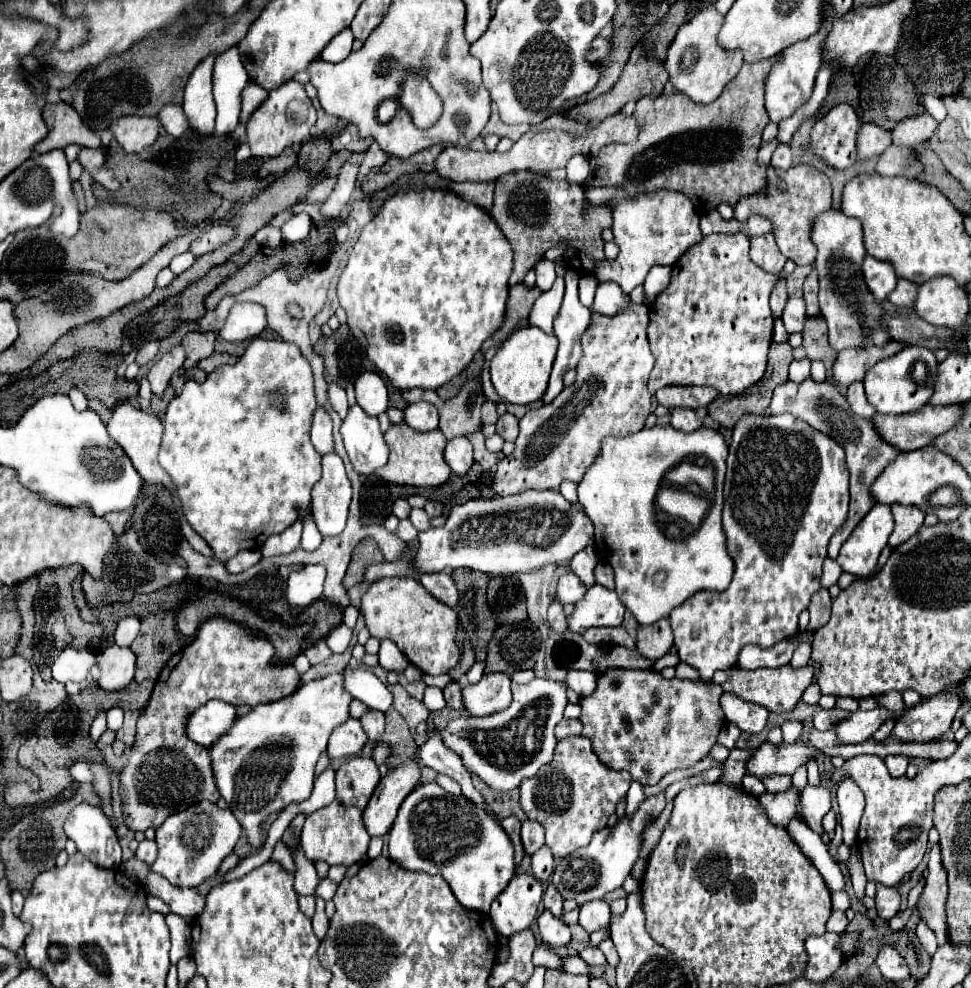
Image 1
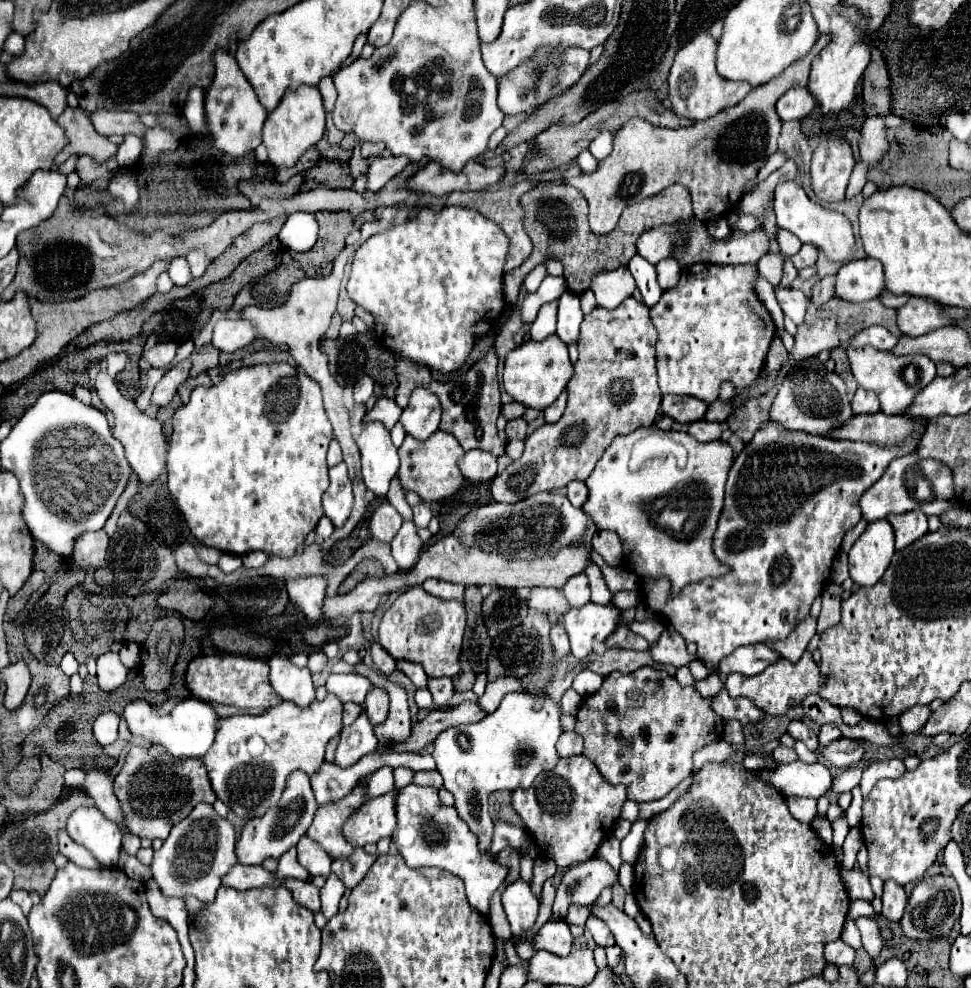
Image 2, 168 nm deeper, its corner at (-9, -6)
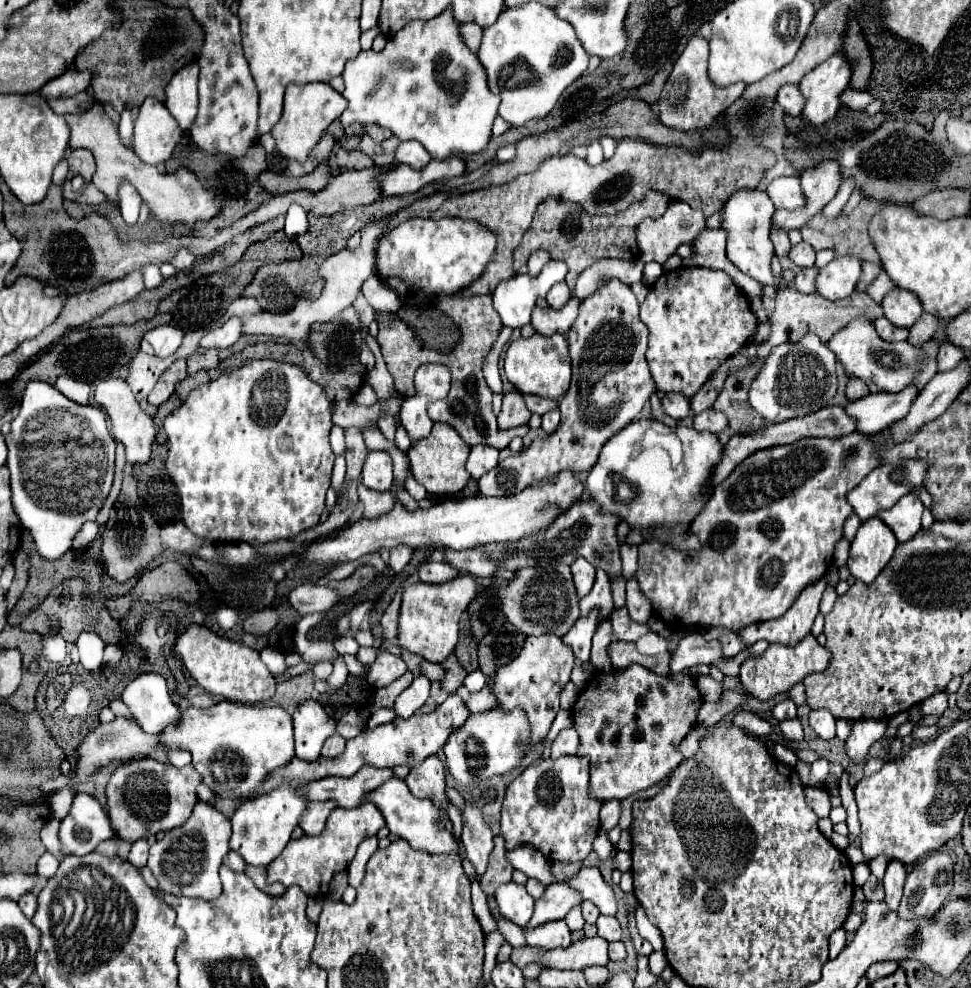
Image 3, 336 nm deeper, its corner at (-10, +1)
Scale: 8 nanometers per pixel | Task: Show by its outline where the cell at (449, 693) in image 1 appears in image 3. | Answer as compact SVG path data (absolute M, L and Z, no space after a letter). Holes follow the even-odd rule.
M422 661L420 663L420 669L422 669L422 673L430 679L430 681L442 681L442 677L444 677L444 669L442 669L442 665L436 665L436 663L430 663L430 661Z

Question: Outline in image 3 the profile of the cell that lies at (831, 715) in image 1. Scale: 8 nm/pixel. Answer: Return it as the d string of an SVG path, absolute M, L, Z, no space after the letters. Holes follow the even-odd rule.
M812 711L810 713L810 727L816 731L820 739L832 739L836 735L836 721L830 711Z

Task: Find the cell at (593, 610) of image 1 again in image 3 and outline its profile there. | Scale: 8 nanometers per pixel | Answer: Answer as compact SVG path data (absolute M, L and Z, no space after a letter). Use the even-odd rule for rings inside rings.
M590 609L588 615L580 615L578 623L572 625L572 629L562 637L574 651L576 659L580 663L590 659L590 645L592 645L592 635L596 633L596 627L600 623L598 609Z

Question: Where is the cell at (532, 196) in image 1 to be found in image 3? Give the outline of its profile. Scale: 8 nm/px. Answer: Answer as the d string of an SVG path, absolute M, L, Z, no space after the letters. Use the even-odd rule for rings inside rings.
M648 191L642 201L632 203L626 211L616 213L616 215L590 215L586 213L580 205L574 205L570 201L562 201L556 197L546 197L534 215L532 227L522 239L522 245L514 251L514 273L520 271L522 265L526 265L528 257L544 249L552 255L552 259L564 261L568 265L568 287L574 289L578 275L590 267L596 259L604 257L618 257L626 261L636 261L638 259L638 245L636 245L636 227L646 219L646 217L660 217L666 207L672 203L672 197L660 191Z

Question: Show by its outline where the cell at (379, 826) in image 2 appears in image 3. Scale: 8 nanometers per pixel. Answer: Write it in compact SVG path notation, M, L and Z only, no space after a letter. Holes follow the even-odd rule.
M362 803L354 809L342 809L336 807L328 821L326 829L316 835L316 837L302 837L296 841L290 841L286 849L268 865L268 883L284 883L286 887L298 885L306 895L310 897L326 897L328 895L328 885L330 879L336 871L342 871L350 865L354 859L356 847L366 839L376 835L384 827L384 817L382 811L374 803Z

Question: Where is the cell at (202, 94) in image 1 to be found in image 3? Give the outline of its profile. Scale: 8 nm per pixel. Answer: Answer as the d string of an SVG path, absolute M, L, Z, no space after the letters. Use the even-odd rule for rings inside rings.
M192 61L177 71L166 87L166 107L182 129L188 129L198 109L199 65Z

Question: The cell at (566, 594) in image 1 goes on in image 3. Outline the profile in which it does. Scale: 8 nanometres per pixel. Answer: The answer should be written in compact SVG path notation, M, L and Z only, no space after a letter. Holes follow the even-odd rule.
M578 557L574 563L572 563L572 577L574 577L574 587L576 587L576 593L578 597L586 597L594 585L594 567L584 559L584 557Z

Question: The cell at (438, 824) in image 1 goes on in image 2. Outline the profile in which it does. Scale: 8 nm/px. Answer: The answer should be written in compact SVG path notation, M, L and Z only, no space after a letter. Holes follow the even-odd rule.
M409 784L409 786L397 790L395 816L397 816L397 826L393 830L391 840L397 842L399 854L405 858L407 866L411 866L411 868L435 866L435 868L447 870L451 874L457 874L465 882L469 904L477 912L487 914L491 894L507 878L507 866L497 864L491 854L479 852L477 838L471 834L469 826L457 816L455 808L441 806L439 794L435 788Z

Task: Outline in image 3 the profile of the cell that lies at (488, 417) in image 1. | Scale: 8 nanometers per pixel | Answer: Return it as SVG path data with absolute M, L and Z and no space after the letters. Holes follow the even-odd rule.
M522 395L522 397L526 401L526 407L538 415L544 415L546 411L552 411L556 407L556 401L552 401L552 399L544 399L538 395Z

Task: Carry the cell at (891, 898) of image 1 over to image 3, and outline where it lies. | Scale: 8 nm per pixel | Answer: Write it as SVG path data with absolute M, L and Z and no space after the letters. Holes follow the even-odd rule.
M890 861L886 875L884 875L884 891L886 891L886 905L896 911L902 899L902 889L906 881L906 867L900 861Z

